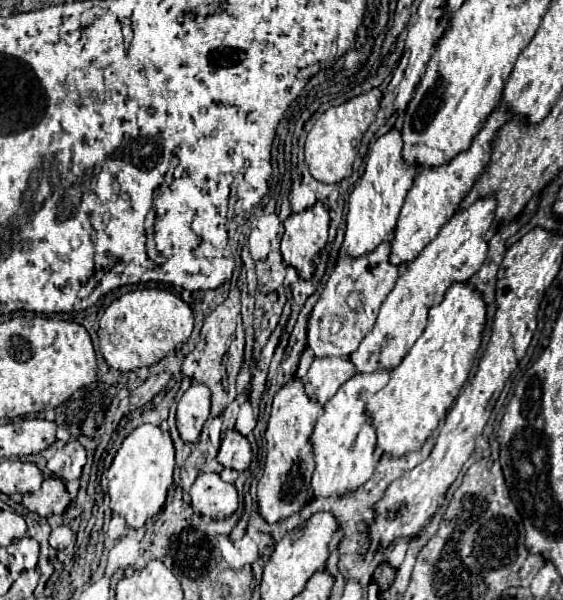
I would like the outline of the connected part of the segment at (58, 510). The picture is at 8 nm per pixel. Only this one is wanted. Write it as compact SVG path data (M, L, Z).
M55 477L45 479L39 491L21 496L21 504L25 508L44 518L61 515L69 503L71 497L65 489L65 483Z

